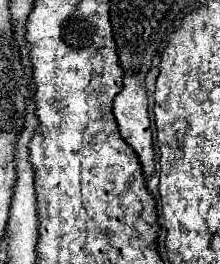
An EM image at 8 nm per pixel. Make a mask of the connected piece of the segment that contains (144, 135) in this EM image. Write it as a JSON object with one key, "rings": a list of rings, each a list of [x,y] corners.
{"rings":[[[127,75],[123,81],[121,93],[115,97],[113,115],[119,125],[121,137],[131,145],[137,153],[145,179],[149,179],[155,171],[155,151],[151,141],[151,123],[147,115],[147,95],[145,85],[137,75]]]}

